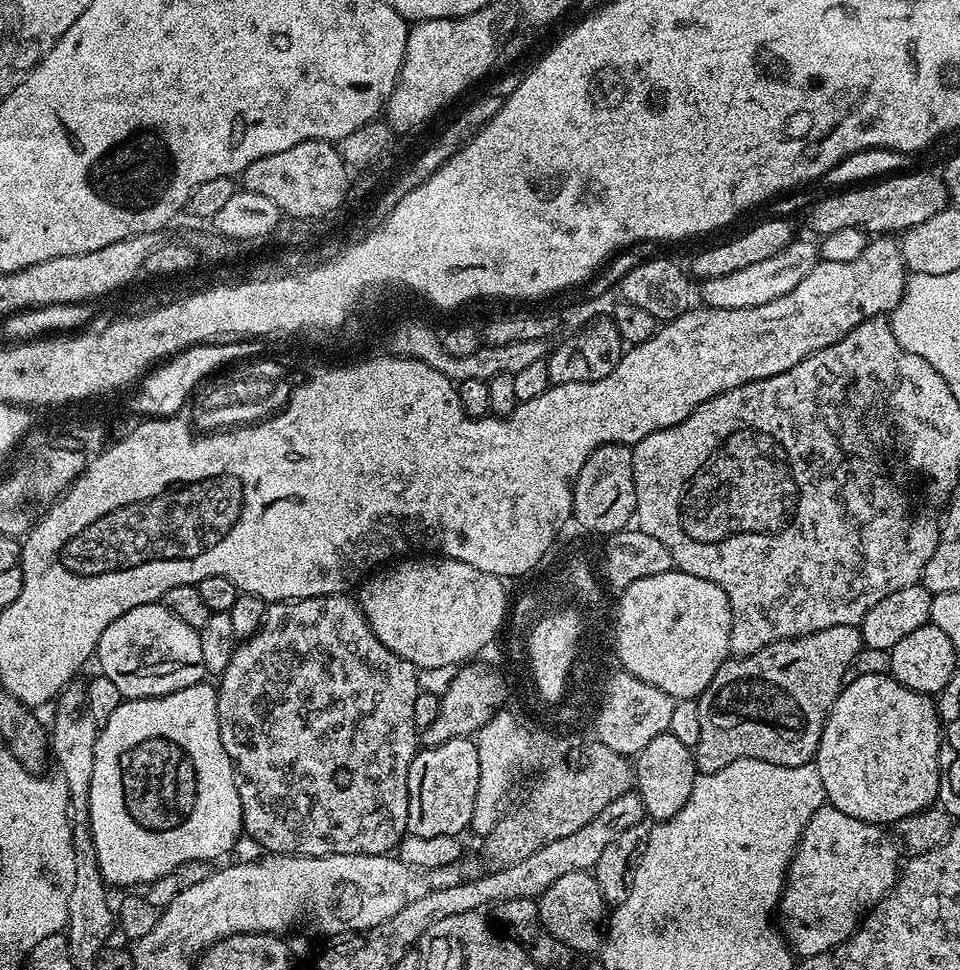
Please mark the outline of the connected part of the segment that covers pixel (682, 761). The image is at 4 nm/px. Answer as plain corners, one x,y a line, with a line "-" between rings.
666,731
650,738
646,746
634,757
635,791
639,792
644,803
645,813
653,821
669,820
690,798
698,775
693,749
682,746
672,732

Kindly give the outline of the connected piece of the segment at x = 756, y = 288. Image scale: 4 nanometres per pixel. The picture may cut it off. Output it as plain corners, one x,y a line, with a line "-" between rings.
793,239
774,258
766,258
763,262
754,262
754,266
742,266
730,274
722,274
718,278
703,281
698,288
698,296
709,308
753,308
765,302
774,302
774,298
782,298
788,294
810,274
810,270
818,262
818,248
808,240

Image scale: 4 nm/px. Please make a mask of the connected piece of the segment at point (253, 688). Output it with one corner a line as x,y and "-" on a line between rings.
311,596
305,600
293,600
291,602
272,602
264,609
264,617
260,627
247,637
243,642
237,643
236,653
230,658
230,666
218,678
218,691
216,694
216,713
220,719
220,737
222,746
226,746
226,754
232,763
234,770
234,782
238,786
238,798
242,802
242,818
244,819
243,831
252,840
257,840
264,847
263,851
268,854
283,854
285,856
329,856
330,854
366,854
367,856
383,856
391,853
399,845
408,832
408,775
412,759
416,757
418,751
418,729
414,722
414,698
421,691
419,678
417,676
415,664
406,662
398,654
394,654
374,634
374,630
368,625
363,610
359,603
348,596

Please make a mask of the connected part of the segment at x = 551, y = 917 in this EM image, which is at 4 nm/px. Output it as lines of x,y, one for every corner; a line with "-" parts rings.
591,871
562,874
558,882
540,895
538,903
543,930
557,945
565,944
576,952
592,952
601,947
602,933
606,928
606,901

